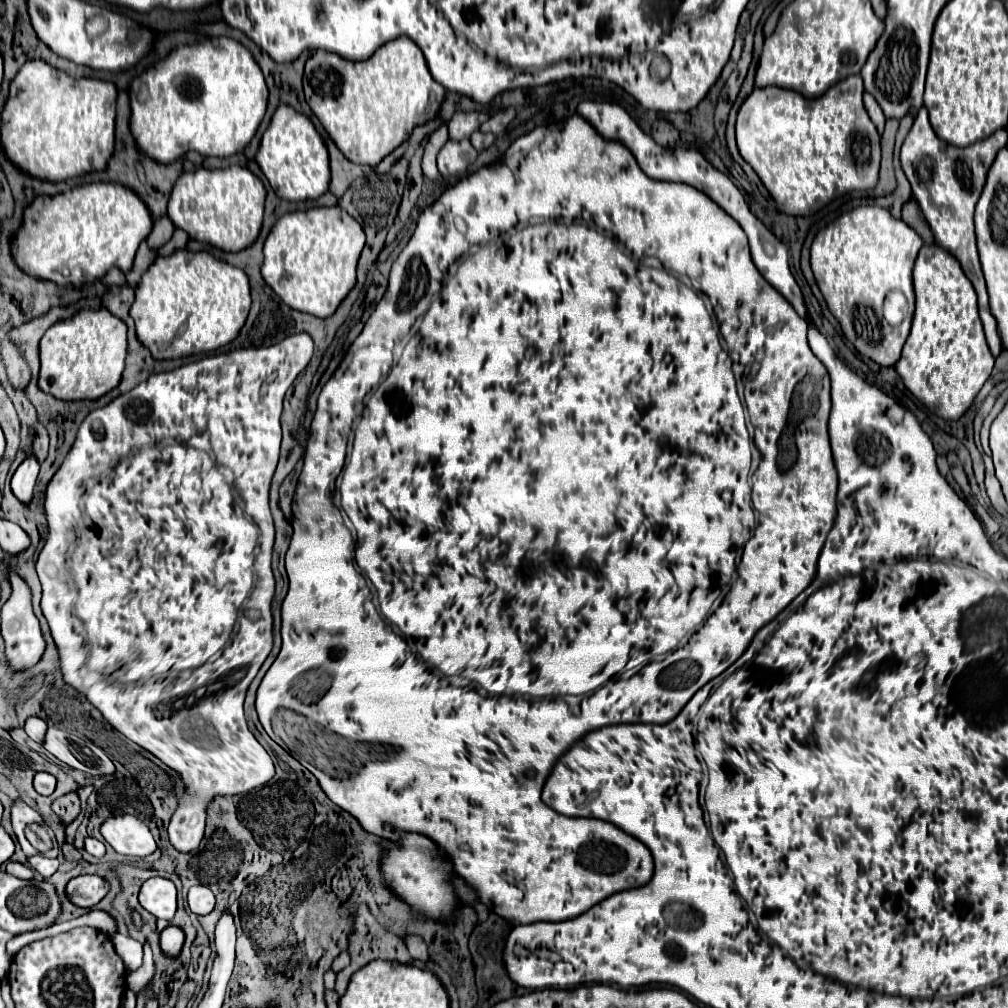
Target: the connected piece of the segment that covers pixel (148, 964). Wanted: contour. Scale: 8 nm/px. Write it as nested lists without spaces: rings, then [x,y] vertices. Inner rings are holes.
[[[147,950],[143,956],[143,966],[127,974],[127,988],[133,990],[137,996],[139,992],[143,992],[151,984],[153,976],[155,976],[155,964],[151,958],[151,950]]]

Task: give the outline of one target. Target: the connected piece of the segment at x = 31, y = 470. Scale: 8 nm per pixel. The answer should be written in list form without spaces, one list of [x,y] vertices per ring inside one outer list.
[[[29,456],[13,474],[11,478],[11,488],[13,494],[19,502],[29,504],[33,500],[33,490],[35,490],[35,482],[37,482],[37,474],[39,474],[39,464],[33,456]]]

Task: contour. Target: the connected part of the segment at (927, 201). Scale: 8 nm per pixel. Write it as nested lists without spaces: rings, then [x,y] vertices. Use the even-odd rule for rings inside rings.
[[[925,106],[919,108],[913,128],[909,130],[909,134],[901,146],[901,168],[911,184],[911,192],[917,198],[925,220],[931,226],[935,244],[949,250],[961,262],[965,276],[975,286],[975,292],[979,296],[979,314],[981,314],[981,322],[985,328],[987,344],[995,358],[999,356],[1003,346],[1001,346],[1001,338],[997,332],[997,322],[989,308],[989,296],[987,296],[987,288],[985,288],[985,280],[983,280],[983,272],[981,272],[981,264],[979,264],[976,234],[975,228],[973,228],[973,210],[975,210],[975,204],[985,186],[985,176],[989,172],[989,166],[993,164],[997,152],[1005,146],[1007,146],[1007,130],[997,130],[991,138],[975,142],[967,148],[949,146],[947,142],[941,142],[937,138],[937,134],[933,132]]]

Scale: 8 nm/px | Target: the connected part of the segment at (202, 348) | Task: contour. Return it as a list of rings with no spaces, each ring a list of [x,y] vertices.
[[[177,250],[171,256],[159,256],[153,266],[143,274],[137,290],[135,302],[131,306],[131,318],[135,320],[137,338],[149,348],[153,358],[169,360],[181,358],[191,354],[191,346],[197,352],[213,352],[233,338],[237,338],[239,330],[243,328],[247,314],[251,308],[251,294],[249,294],[249,280],[241,268],[235,268],[227,262],[217,260],[209,252],[189,252]]]

